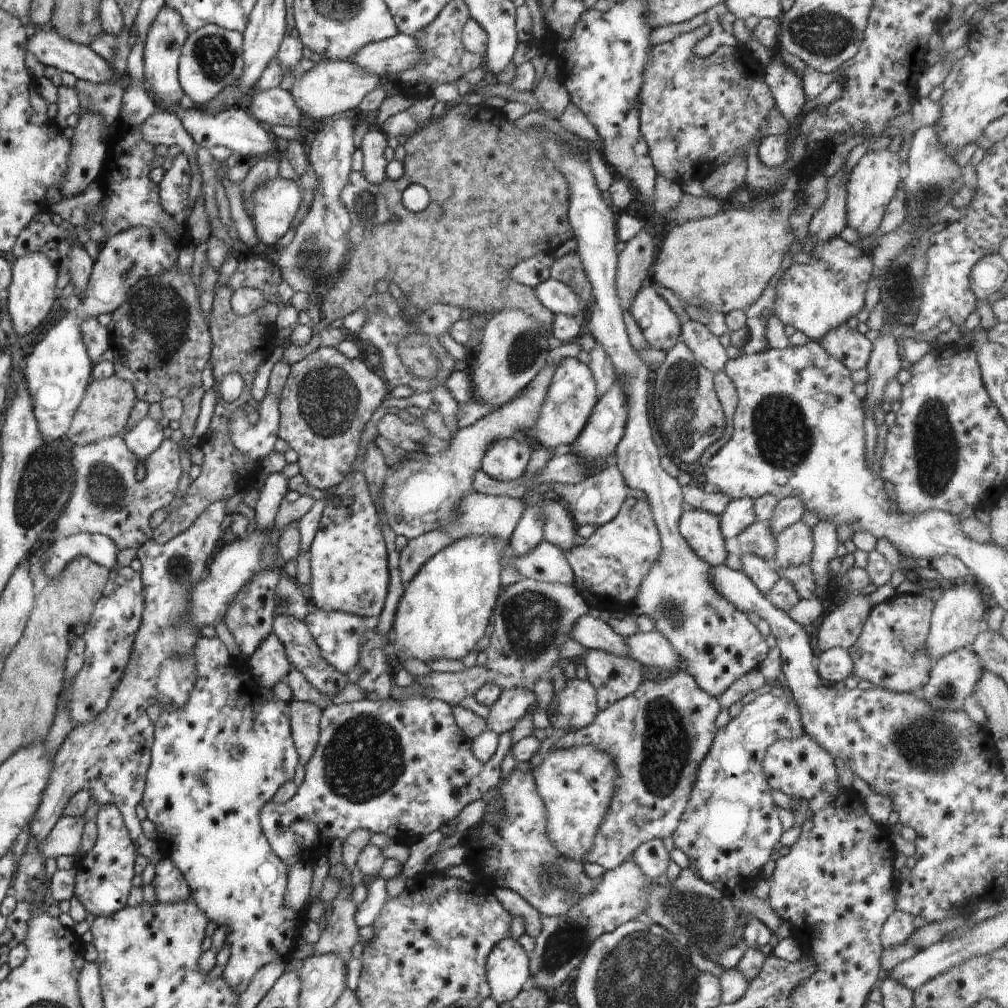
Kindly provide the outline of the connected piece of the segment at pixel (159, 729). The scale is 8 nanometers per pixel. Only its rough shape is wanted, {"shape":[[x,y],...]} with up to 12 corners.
{"shape":[[218,635],[153,723],[142,800],[239,995],[305,917],[259,821],[289,703]]}

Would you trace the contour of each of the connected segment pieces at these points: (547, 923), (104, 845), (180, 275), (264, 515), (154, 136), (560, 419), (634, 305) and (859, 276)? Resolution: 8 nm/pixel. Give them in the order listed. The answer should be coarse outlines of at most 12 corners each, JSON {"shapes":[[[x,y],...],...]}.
{"shapes":[[[632,858],[564,916],[541,916],[527,953],[552,995],[601,934],[645,915]],[[100,805],[97,841],[77,861],[90,919],[122,910],[138,856],[121,812]],[[191,270],[140,280],[107,329],[140,400],[183,402],[192,466],[212,350]],[[282,473],[268,476],[254,509],[258,531],[273,528],[289,490]],[[157,110],[141,126],[154,146],[176,146],[196,160],[200,148],[174,113]],[[563,358],[535,422],[536,443],[570,446],[598,399],[589,366]],[[647,282],[629,306],[650,348],[668,352],[681,323]],[[842,238],[777,279],[773,314],[810,341],[856,316],[871,253]]]}

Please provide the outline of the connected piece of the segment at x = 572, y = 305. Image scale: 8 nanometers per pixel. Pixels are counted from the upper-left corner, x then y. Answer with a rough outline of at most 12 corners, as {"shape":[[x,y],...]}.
{"shape":[[552,277],[539,284],[539,301],[553,313],[579,318],[588,309]]}

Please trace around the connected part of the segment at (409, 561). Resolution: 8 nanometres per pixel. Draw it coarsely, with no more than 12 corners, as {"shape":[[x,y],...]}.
{"shape":[[428,531],[399,551],[402,582],[408,584],[431,556],[453,542]]}

